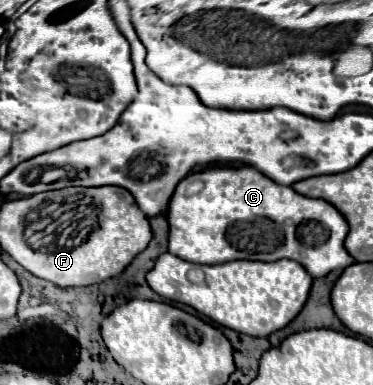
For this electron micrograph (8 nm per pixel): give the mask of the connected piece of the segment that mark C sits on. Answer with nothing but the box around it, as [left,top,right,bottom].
[168,167,352,277]

